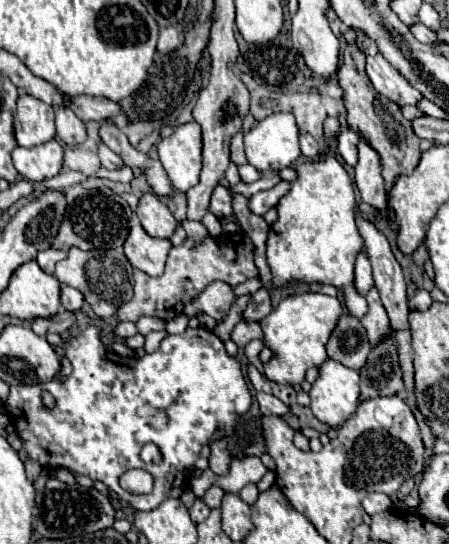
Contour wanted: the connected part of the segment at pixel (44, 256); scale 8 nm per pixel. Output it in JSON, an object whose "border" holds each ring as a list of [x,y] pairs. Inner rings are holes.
{"border":[[[49,248],[49,250],[43,250],[37,254],[37,264],[41,266],[43,272],[47,274],[53,274],[55,272],[55,264],[59,260],[63,260],[67,256],[65,250],[55,250],[55,248]]]}

